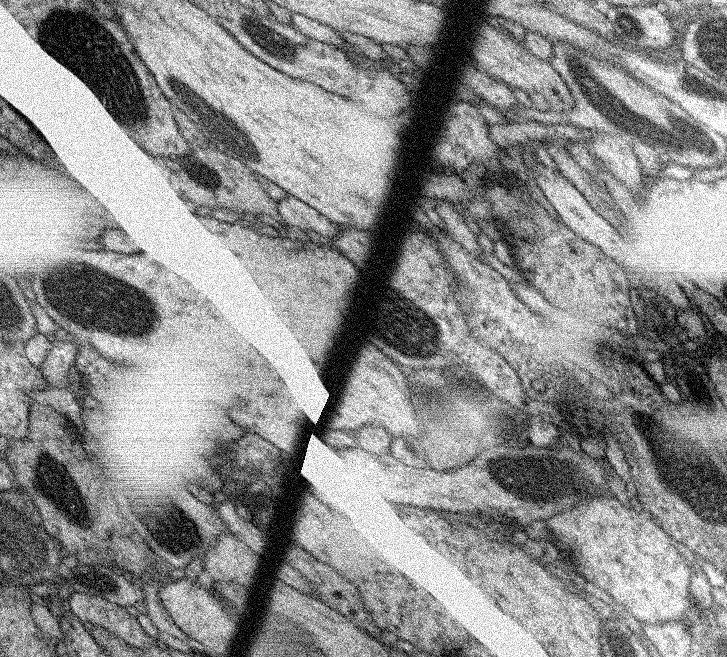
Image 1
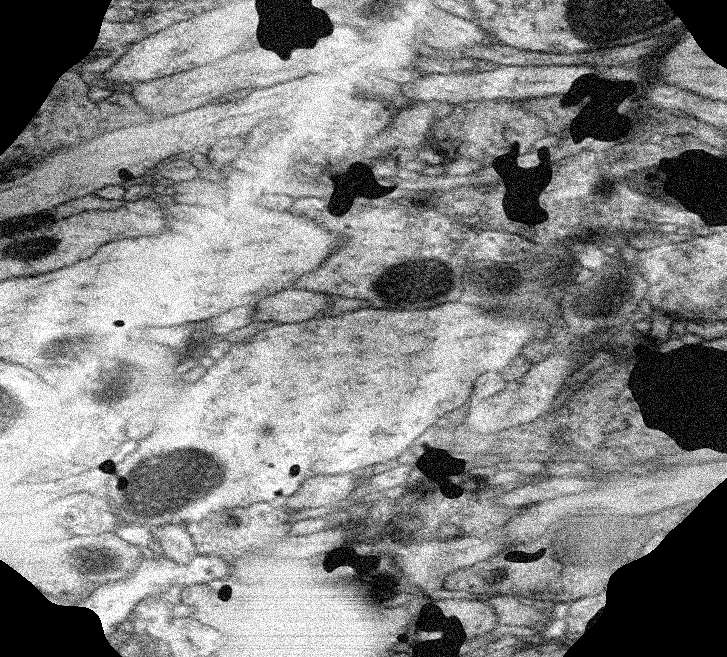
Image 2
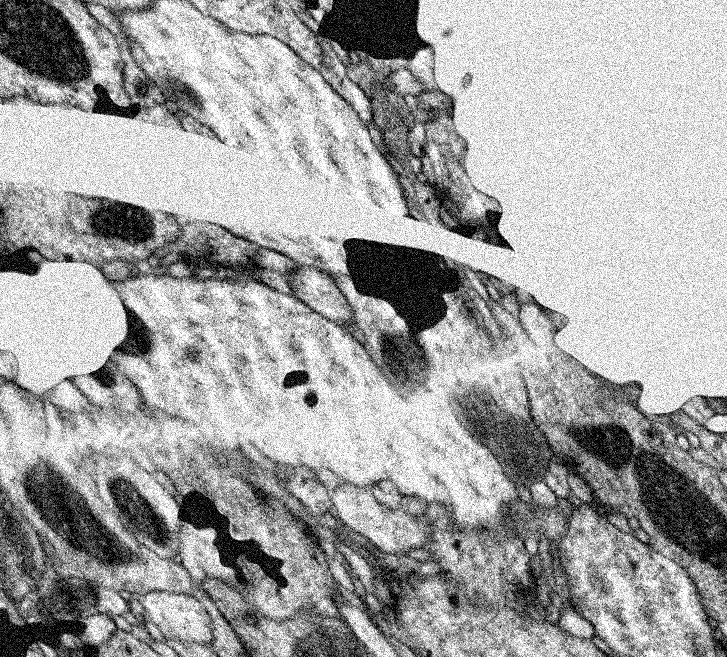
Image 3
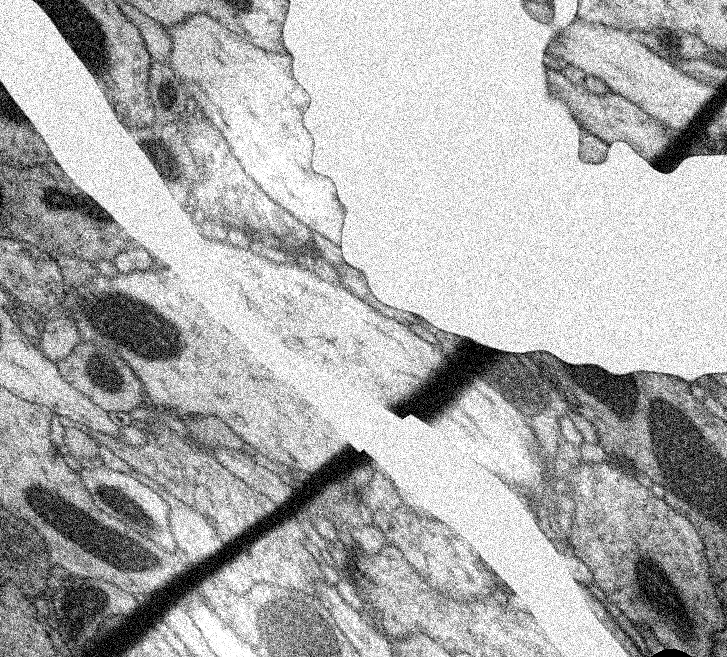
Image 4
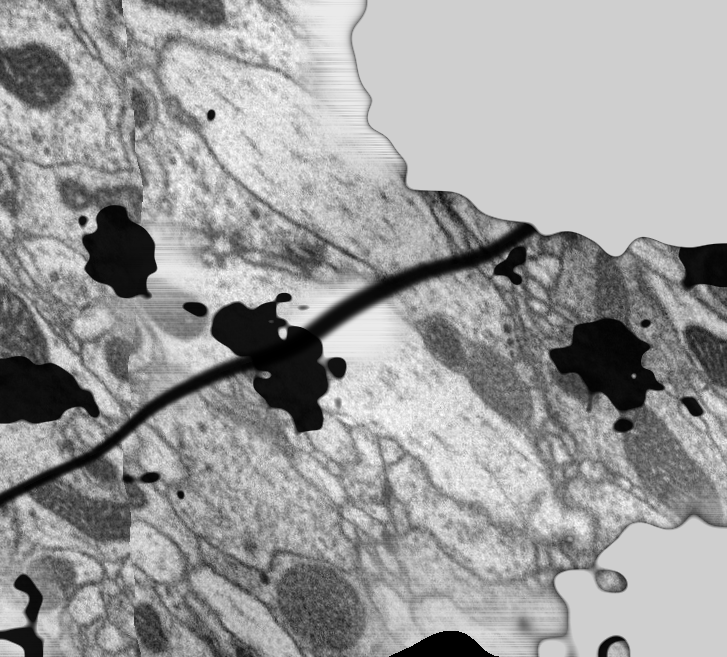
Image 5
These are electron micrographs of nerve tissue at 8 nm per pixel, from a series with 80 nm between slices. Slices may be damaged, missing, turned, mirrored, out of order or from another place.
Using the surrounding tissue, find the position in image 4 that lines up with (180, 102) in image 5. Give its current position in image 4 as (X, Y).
(202, 88)

